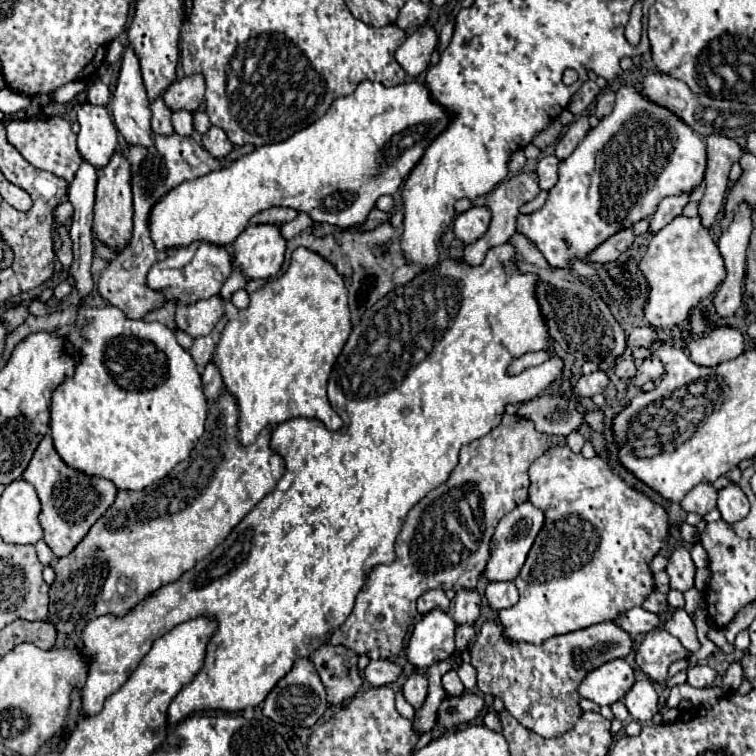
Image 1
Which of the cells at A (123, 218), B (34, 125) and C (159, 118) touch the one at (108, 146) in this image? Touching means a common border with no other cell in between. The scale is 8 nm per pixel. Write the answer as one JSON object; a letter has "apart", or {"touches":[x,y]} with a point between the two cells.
{"A":{"touches":[109,160]},"B":{"touches":[77,148]},"C":"apart"}

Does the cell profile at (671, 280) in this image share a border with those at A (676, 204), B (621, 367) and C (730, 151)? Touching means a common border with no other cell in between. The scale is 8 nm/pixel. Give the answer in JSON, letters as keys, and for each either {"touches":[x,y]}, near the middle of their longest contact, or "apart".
{"A":{"touches":[666,224]},"B":"apart","C":{"touches":[702,223]}}

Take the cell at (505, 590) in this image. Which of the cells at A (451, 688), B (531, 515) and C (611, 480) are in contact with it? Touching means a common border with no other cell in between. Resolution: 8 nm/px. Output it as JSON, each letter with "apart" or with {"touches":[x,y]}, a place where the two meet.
{"A":"apart","B":{"touches":[502,580]},"C":{"touches":[518,598]}}

